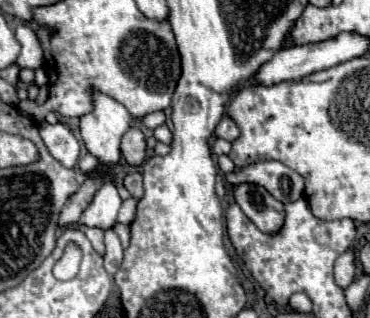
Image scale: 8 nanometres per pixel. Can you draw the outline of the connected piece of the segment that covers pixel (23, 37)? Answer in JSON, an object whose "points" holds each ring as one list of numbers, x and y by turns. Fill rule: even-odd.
{"points":[[20,24,16,28,16,38,22,44,22,52,20,52,16,64,20,68,32,68,32,70,40,68,44,58,42,58,42,46,40,46,38,36,34,34,34,30,28,28,28,26,24,26,24,24]]}

